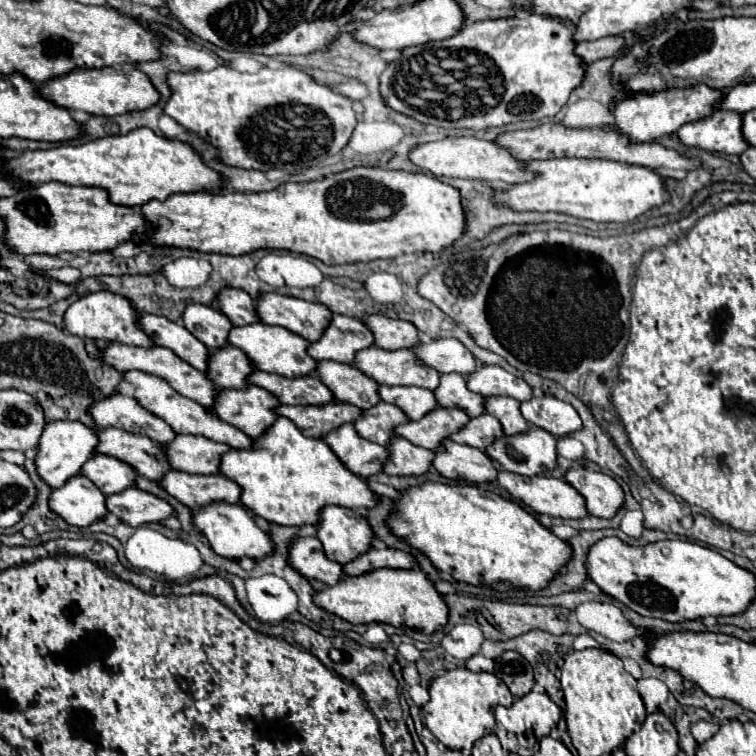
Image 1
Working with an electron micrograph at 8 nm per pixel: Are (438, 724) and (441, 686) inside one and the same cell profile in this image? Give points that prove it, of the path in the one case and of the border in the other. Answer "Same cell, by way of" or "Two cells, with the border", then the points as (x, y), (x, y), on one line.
Same cell, by way of (436, 695)

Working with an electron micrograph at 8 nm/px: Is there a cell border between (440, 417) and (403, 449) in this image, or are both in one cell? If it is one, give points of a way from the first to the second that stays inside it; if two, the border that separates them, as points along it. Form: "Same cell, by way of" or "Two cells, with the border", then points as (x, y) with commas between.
Two cells, with the border (394, 435), (409, 440), (415, 446), (421, 446), (421, 448), (434, 451)

